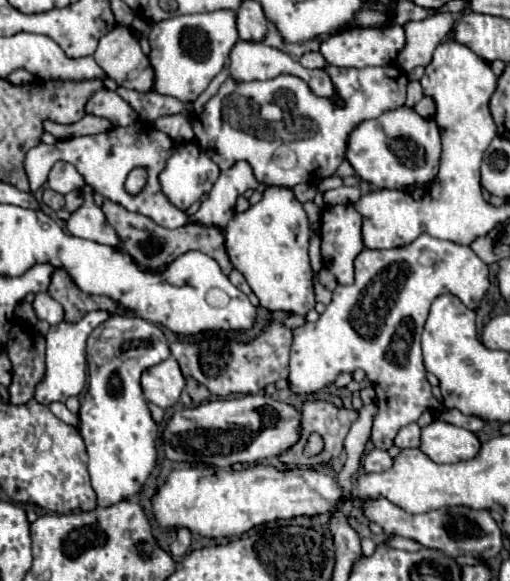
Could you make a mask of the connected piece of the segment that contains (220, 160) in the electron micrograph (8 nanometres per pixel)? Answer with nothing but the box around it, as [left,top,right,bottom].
[191,66,409,188]

